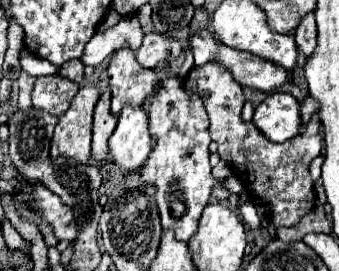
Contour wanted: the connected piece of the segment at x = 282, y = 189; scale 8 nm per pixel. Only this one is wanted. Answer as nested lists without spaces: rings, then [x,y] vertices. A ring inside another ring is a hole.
[[[207,62],[203,66],[195,66],[185,78],[185,86],[197,90],[207,108],[211,126],[209,134],[219,144],[221,160],[229,162],[235,174],[243,180],[245,190],[253,196],[253,200],[265,204],[269,208],[269,218],[275,228],[279,226],[295,226],[307,212],[315,206],[315,190],[309,174],[311,160],[321,154],[323,146],[323,128],[319,124],[319,116],[315,114],[301,136],[295,136],[287,142],[275,144],[267,140],[257,128],[245,124],[241,120],[241,110],[245,104],[241,84],[227,72],[219,62]]]

